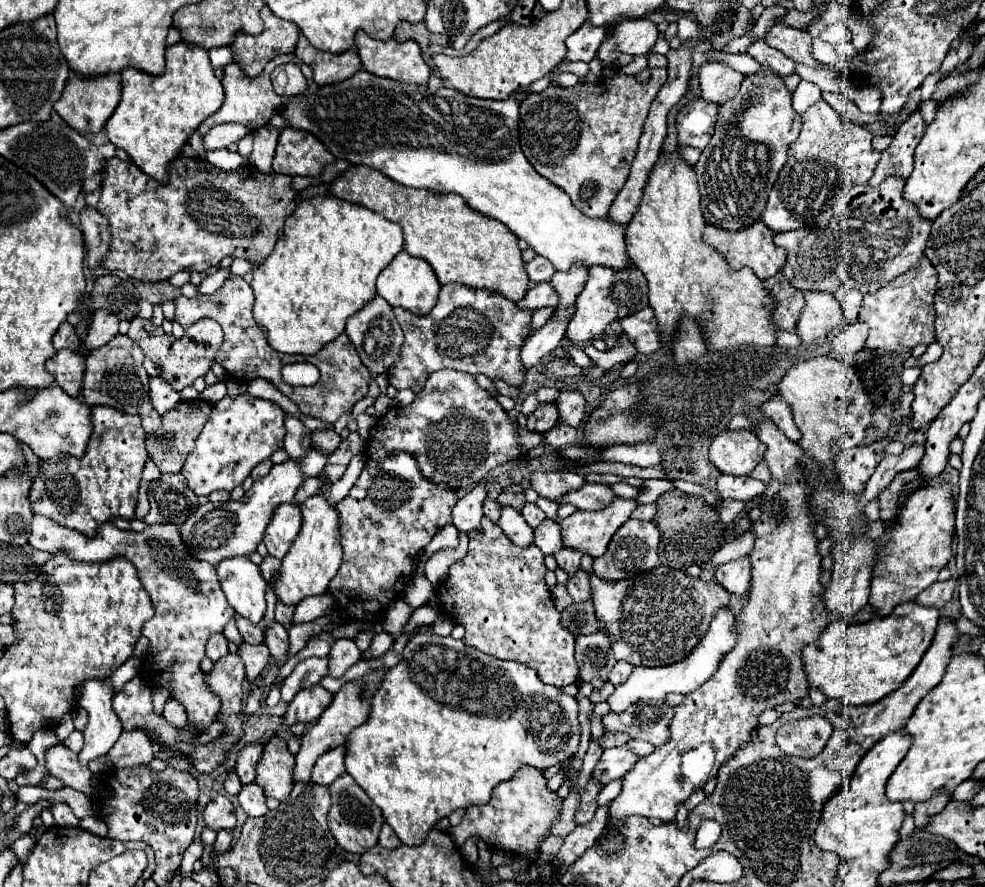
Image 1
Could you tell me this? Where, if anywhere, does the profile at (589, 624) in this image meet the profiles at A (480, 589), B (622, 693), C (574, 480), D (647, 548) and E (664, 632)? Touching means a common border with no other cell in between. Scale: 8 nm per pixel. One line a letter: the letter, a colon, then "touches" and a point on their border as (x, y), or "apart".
A: touches (563, 627)
B: apart
C: apart
D: apart
E: touches (594, 614)

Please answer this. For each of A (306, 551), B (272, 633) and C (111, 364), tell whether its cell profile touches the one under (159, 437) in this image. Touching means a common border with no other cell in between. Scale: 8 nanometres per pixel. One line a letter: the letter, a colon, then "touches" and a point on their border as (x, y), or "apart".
A: apart
B: apart
C: touches (159, 429)

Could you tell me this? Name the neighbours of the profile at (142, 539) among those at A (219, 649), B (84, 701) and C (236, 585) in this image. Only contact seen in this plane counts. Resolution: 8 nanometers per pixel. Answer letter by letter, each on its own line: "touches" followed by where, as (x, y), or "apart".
A: touches (209, 639)
B: touches (141, 667)
C: touches (223, 591)

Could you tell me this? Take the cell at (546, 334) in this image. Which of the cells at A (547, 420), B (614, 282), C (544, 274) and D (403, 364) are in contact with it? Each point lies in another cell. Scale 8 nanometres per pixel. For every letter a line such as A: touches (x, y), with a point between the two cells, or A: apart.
A: apart
B: touches (567, 324)
C: apart
D: touches (519, 353)

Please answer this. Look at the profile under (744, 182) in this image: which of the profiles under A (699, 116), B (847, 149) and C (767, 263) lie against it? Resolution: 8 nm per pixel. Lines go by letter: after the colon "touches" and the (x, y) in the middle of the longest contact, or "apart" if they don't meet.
A: touches (713, 129)
B: touches (782, 166)
C: touches (731, 229)

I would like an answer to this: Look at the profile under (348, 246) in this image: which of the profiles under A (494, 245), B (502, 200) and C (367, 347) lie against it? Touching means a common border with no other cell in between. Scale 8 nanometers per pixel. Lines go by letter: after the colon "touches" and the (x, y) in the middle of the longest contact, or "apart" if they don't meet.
A: touches (373, 211)
B: apart
C: touches (357, 311)

